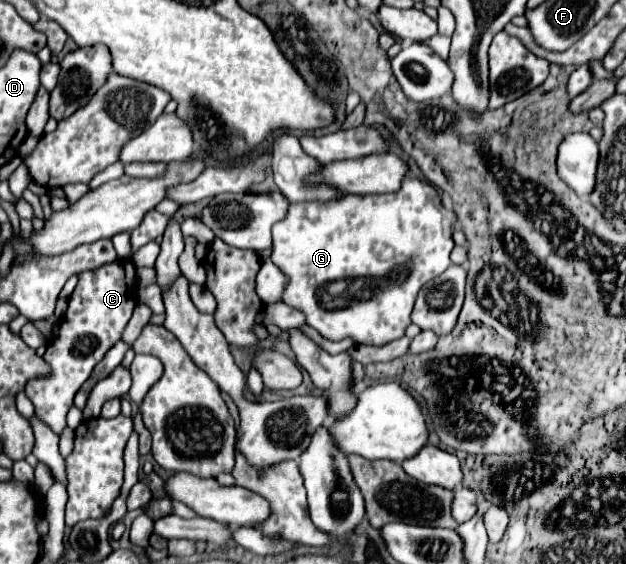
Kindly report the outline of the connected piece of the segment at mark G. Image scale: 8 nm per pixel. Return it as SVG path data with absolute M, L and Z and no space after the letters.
M407 175L399 187L399 191L395 193L383 193L383 195L345 195L343 199L335 199L335 201L305 201L305 203L291 203L289 211L285 215L283 221L279 221L273 227L273 253L271 259L273 263L281 269L281 273L287 277L287 285L285 285L285 293L283 293L283 301L305 313L307 317L307 325L315 327L321 335L327 335L327 339L345 339L345 337L353 337L355 343L359 345L385 345L393 339L399 339L405 335L405 329L411 323L411 309L415 303L415 297L419 293L419 289L433 277L441 275L449 265L449 253L453 249L453 223L457 221L455 213L445 209L441 205L441 197L435 189L417 189L417 179L411 179L411 175Z

